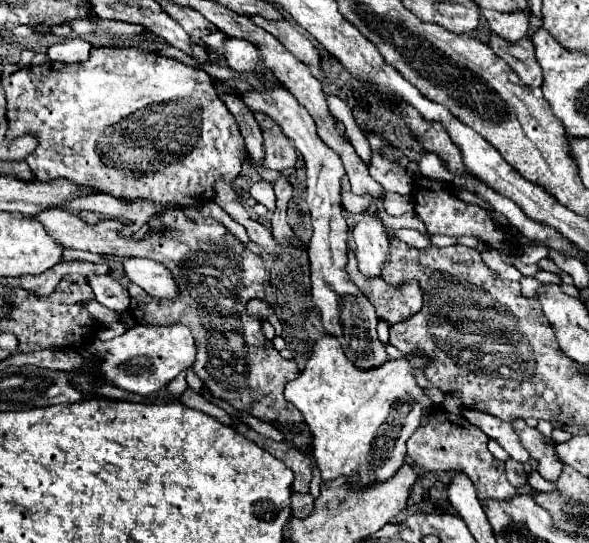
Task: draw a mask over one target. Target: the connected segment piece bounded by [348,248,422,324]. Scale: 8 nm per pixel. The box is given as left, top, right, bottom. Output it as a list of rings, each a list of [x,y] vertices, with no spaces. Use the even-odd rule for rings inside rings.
[[[352,248],[348,252],[348,276],[376,308],[376,314],[386,318],[388,324],[406,320],[422,308],[422,288],[418,280],[406,282],[402,288],[390,288],[382,276],[362,276],[362,272],[358,272],[358,262]]]

